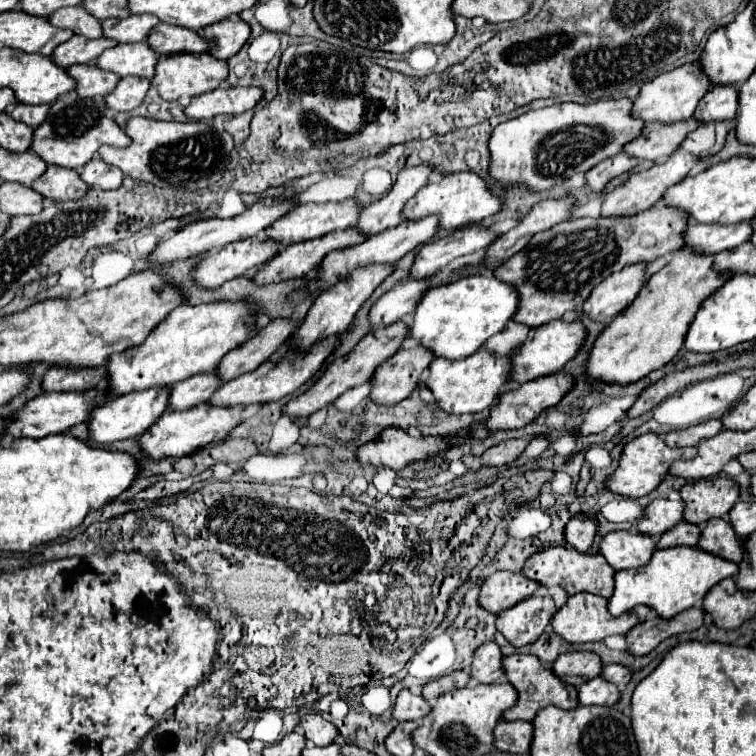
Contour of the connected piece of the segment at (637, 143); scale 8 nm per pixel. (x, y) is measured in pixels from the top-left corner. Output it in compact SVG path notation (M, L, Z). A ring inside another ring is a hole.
M696 119L678 121L672 125L660 125L660 123L646 125L634 141L624 145L624 153L638 159L664 161L686 139L686 135L694 131L698 125L702 123L698 123Z

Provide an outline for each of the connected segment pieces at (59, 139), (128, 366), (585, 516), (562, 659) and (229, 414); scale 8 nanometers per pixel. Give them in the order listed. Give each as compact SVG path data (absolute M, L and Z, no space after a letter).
M92 97L92 99L76 99L74 103L62 103L56 101L50 107L50 113L46 121L34 131L32 151L36 155L44 157L48 165L62 165L70 169L82 169L88 161L92 161L102 145L112 147L128 147L130 137L124 133L124 129L114 121L112 111L104 103L104 97Z
M204 303L196 307L176 307L164 321L160 321L150 335L130 349L112 353L106 363L106 379L98 387L104 389L106 401L132 391L150 387L168 387L198 373L214 371L220 359L254 333L254 319L248 315L252 303Z
M578 513L566 523L566 541L578 551L588 551L598 533L598 519L594 513Z
M576 651L576 653L564 653L552 663L552 671L566 681L568 685L580 687L584 681L594 679L602 673L602 659L592 651Z
M208 403L196 405L188 411L166 411L148 431L140 433L138 445L142 449L142 453L152 459L152 461L160 461L160 459L180 459L186 455L196 453L200 447L220 441L224 437L228 437L230 429L236 427L240 423L240 413L244 407L232 407L232 409L224 409L224 407L212 407Z

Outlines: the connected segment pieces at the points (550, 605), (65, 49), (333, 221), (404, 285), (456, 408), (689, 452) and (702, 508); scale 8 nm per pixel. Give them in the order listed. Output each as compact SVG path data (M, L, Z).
M532 595L512 609L502 611L498 615L496 627L514 647L524 647L534 643L544 633L554 613L556 605L550 597Z
M74 35L72 39L68 39L66 43L58 45L52 53L52 59L60 65L60 67L70 67L76 63L94 63L104 49L114 47L116 41L108 39L108 37L98 37L98 39L86 39L82 35Z
M344 199L336 203L300 203L264 231L264 241L276 241L280 247L288 247L300 241L324 237L326 233L354 227L358 221L358 213L360 205L354 199Z
M400 281L394 289L384 293L370 309L368 321L372 325L372 333L376 327L388 327L396 321L408 321L408 313L420 301L420 293L428 285L436 285L436 281Z
M478 351L472 357L460 361L440 361L434 359L430 363L430 377L426 379L426 387L432 391L436 405L454 415L462 413L478 413L492 405L498 397L502 385L506 385L510 371L510 355L492 355L488 351Z
M646 433L646 435L638 435L634 439L630 439L622 451L622 457L620 457L620 465L618 469L614 471L614 475L608 479L606 487L618 495L624 495L624 497L644 497L648 495L650 491L654 491L662 481L664 477L668 475L670 471L670 465L678 459L692 459L696 457L696 447L678 447L678 449L672 449L666 445L664 437L658 435L658 433Z
M708 477L686 483L680 493L686 503L684 519L702 525L714 517L726 519L728 511L738 501L740 487L726 477Z

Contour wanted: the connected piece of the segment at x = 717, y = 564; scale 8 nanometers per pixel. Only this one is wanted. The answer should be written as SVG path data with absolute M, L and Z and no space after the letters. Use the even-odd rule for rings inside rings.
M668 547L668 549L658 549L652 555L652 561L648 565L642 565L638 569L624 569L616 571L616 589L610 599L610 613L612 615L622 615L636 605L648 605L656 609L656 613L664 619L670 619L690 607L696 607L702 603L704 595L722 579L726 577L736 577L738 563L726 561L714 553L702 551L698 547Z

